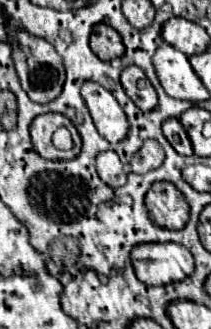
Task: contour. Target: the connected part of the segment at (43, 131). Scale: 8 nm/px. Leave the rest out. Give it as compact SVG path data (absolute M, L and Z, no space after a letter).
M49 112L49 114L41 114L33 120L31 124L31 140L33 140L33 146L35 146L35 152L47 160L69 160L73 158L73 152L63 152L63 150L57 150L53 148L51 144L51 138L55 134L57 128L61 126L67 126L75 138L75 142L79 144L79 134L75 130L75 126L71 124L71 120L63 114L57 114L57 112Z

